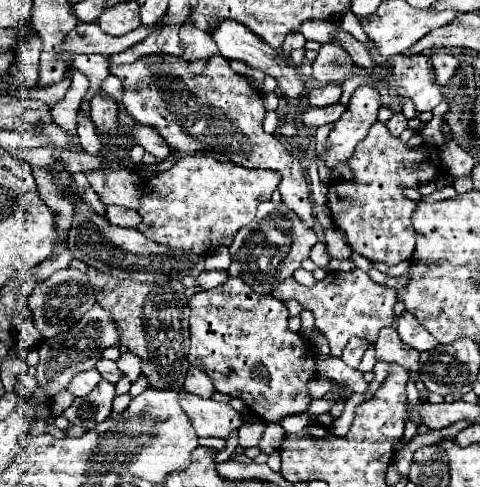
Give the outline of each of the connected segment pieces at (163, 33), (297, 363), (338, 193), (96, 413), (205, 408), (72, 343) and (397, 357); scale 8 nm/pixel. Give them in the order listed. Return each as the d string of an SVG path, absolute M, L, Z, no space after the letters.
M163 27L153 31L149 37L145 37L143 41L135 43L133 47L109 55L109 63L111 65L131 65L137 59L143 59L147 55L181 55L181 47L179 47L179 33L177 29L171 27Z
M227 277L225 283L199 291L187 301L191 309L191 349L187 359L213 379L219 393L241 399L267 423L279 423L287 415L309 409L313 397L307 383L317 373L315 353L301 333L289 331L289 313L281 301L253 293L239 277Z
M377 121L371 125L363 143L357 145L349 159L349 167L355 173L355 181L335 181L327 195L335 225L347 235L351 249L373 263L381 261L385 265L397 265L409 261L417 235L411 225L415 201L403 195L403 187L417 189L425 181L439 179L443 175L439 151L431 145L411 149L401 139L391 137L387 127Z
M103 379L93 393L77 397L63 415L75 425L85 425L87 429L95 429L97 423L105 421L111 415L113 397L115 397L115 387Z
M179 389L177 393L181 399L181 407L189 415L199 437L227 439L243 425L243 417L227 403L193 397L191 393L185 393L185 389Z
M93 307L89 313L85 313L85 317L73 327L69 329L63 337L53 337L49 341L43 341L39 345L39 363L37 363L37 381L41 385L43 393L37 393L39 403L45 403L59 391L67 389L71 377L75 377L79 371L87 371L93 369L95 363L101 359L101 351L119 343L117 337L117 327L113 325L113 321L109 321L109 313L105 313L105 309L101 307Z
M395 327L381 329L375 347L377 347L377 359L379 361L397 363L397 365L405 367L407 371L419 369L419 353L399 339Z

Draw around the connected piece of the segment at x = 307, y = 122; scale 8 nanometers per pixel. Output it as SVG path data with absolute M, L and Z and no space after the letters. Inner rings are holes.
M335 103L329 107L321 107L321 109L309 107L297 115L297 121L305 127L321 127L321 125L339 121L339 117L341 117L341 113L345 113L345 109L347 109L347 105L343 105L343 103Z

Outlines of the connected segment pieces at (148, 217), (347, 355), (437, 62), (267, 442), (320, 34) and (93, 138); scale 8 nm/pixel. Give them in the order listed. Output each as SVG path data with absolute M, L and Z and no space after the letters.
M209 155L181 157L169 171L145 183L145 205L139 209L143 217L141 233L157 243L167 243L197 255L201 255L201 249L229 247L235 233L255 219L257 205L269 201L279 183L281 175L277 171L245 169Z
M349 339L349 343L345 345L345 349L343 349L343 353L341 353L341 359L343 359L349 367L357 367L367 347L369 347L367 341L361 341L361 339Z
M437 49L437 53L433 55L433 67L435 67L439 87L445 87L455 75L459 67L459 59L455 55L447 55L447 53L441 53L441 49Z
M265 425L265 433L263 433L261 443L259 443L261 451L263 451L263 453L273 453L273 451L277 451L277 449L281 447L283 437L285 437L285 431L283 431L281 425Z
M307 19L305 23L301 23L299 31L307 41L327 43L329 41L329 33L333 31L333 23L331 21L323 21L323 19Z
M79 113L79 129L77 129L77 133L79 133L79 139L81 139L81 145L83 145L85 153L89 153L89 155L99 155L101 153L101 141L97 137L95 125L93 125L91 119L83 117L81 113Z

